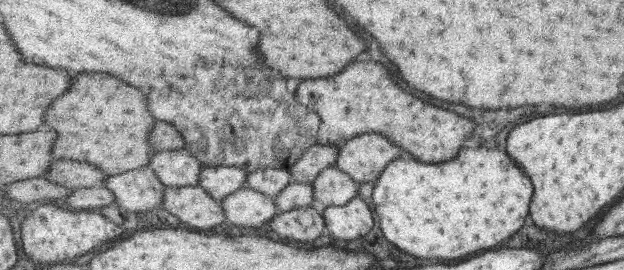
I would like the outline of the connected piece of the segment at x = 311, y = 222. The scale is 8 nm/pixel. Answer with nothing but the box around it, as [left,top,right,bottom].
[271,206,326,242]

